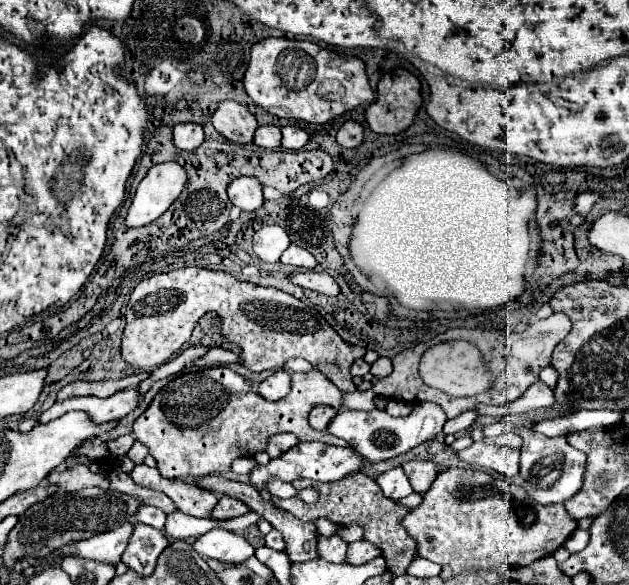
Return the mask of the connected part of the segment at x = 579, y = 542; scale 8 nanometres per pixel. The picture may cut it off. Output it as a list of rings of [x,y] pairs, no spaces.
[[[577,529],[577,531],[573,533],[573,537],[569,537],[569,539],[565,541],[563,547],[565,547],[569,553],[577,553],[577,551],[585,549],[587,541],[589,541],[589,531],[581,531],[581,529]]]

